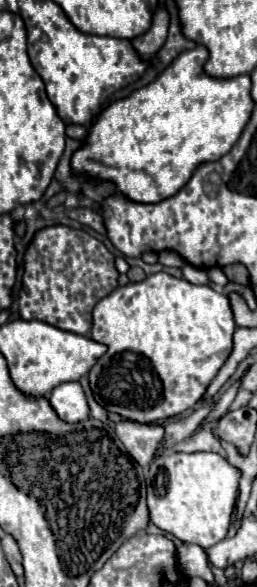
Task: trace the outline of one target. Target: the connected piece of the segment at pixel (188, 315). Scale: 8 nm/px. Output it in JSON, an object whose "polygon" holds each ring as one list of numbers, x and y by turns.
{"polygon":[[156,273,142,283,118,287,94,307,92,339,104,343,108,351,90,369,92,393,108,413,138,423,152,423,184,413,202,399,210,381,230,357,234,329,230,299,208,285,192,285,168,273]]}

